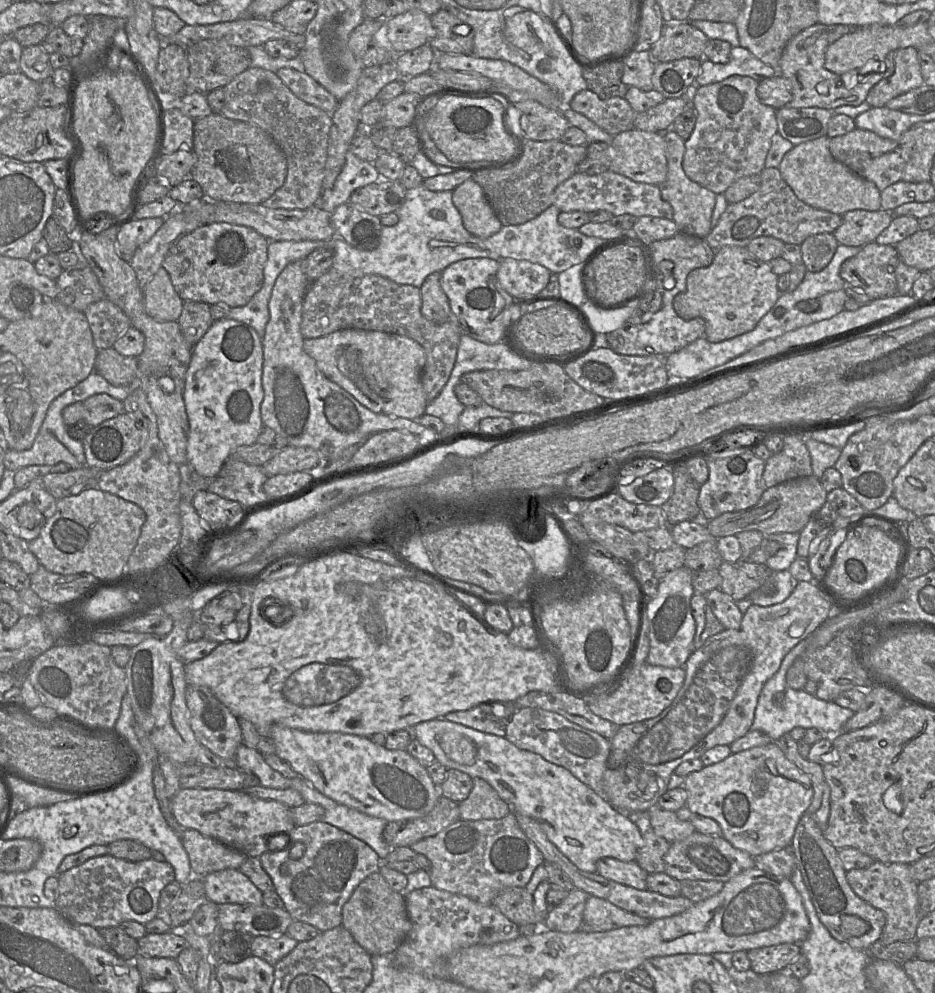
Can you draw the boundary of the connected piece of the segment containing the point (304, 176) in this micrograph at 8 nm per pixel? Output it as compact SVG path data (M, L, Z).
M249 67L224 88L225 104L220 114L248 122L267 132L286 156L287 176L279 188L262 205L270 209L307 209L319 203L328 157L331 114L295 96L272 71Z

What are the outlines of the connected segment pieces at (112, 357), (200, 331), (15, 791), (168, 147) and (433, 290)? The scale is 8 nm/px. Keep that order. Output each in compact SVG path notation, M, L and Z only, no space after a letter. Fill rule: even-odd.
M113 347L98 350L94 372L114 386L126 386L138 377L138 358L123 356Z
M184 301L182 313L178 319L180 331L193 348L214 323L211 306L204 302Z
M10 778L8 781L12 797L21 798L28 808L51 806L58 802L78 798L72 792L41 788L14 778Z
M178 105L167 107L164 123L164 153L170 154L179 149L193 150L194 142L194 119L185 115Z
M441 272L431 273L420 287L422 315L436 323L455 319L449 299L441 287Z

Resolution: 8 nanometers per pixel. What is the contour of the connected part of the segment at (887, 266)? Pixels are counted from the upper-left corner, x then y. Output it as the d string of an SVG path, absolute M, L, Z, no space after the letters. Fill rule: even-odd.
M873 241L842 263L840 276L871 299L892 297L897 295L898 262L895 245L882 245Z

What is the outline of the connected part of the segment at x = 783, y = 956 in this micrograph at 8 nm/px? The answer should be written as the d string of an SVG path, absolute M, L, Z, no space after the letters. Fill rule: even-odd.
M782 943L750 950L747 955L752 971L768 974L788 970L788 966L800 953L800 944Z

